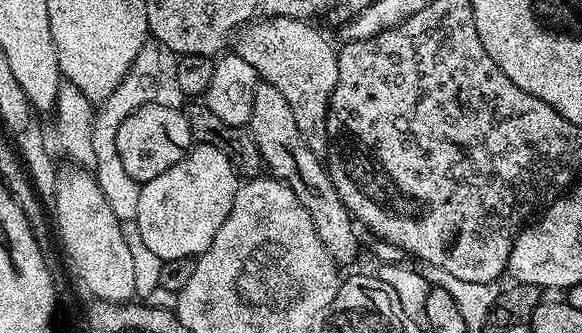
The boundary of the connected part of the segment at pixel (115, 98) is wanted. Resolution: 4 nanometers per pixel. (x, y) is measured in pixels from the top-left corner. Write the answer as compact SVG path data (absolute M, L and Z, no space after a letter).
M143 55L134 58L133 64L122 80L118 82L118 86L114 87L113 93L99 102L92 122L94 175L102 194L106 194L106 202L110 206L110 210L114 210L114 214L121 222L135 221L138 214L141 183L135 181L134 178L130 178L126 174L124 166L122 166L122 160L119 158L118 142L116 141L118 130L122 126L123 120L128 118L132 112L155 101L160 96L158 95L160 92L160 76L156 72L144 72L144 60Z

